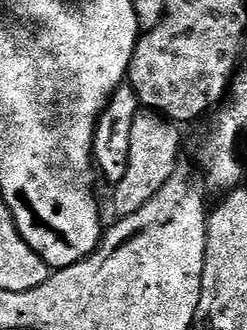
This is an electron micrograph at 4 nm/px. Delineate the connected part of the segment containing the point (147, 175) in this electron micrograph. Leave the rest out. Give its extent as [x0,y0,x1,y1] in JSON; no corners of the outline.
[113,113,182,218]

